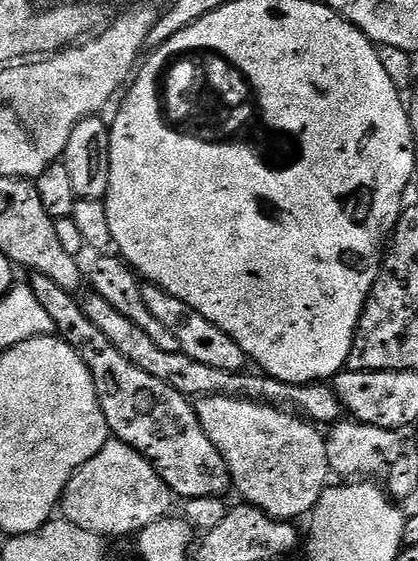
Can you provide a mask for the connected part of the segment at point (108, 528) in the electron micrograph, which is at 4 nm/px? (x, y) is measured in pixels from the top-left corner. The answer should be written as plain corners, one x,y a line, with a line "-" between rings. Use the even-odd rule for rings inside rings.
109,438
108,444
104,446
82,469
70,477
70,481
64,490
62,500
63,518
75,527
81,527
87,531
105,533
107,536
122,535
126,531
138,533
146,525
165,518
172,507
174,494
171,488
164,483
163,477
159,475
157,467
147,459
140,451
136,451
131,445
121,443
118,438

